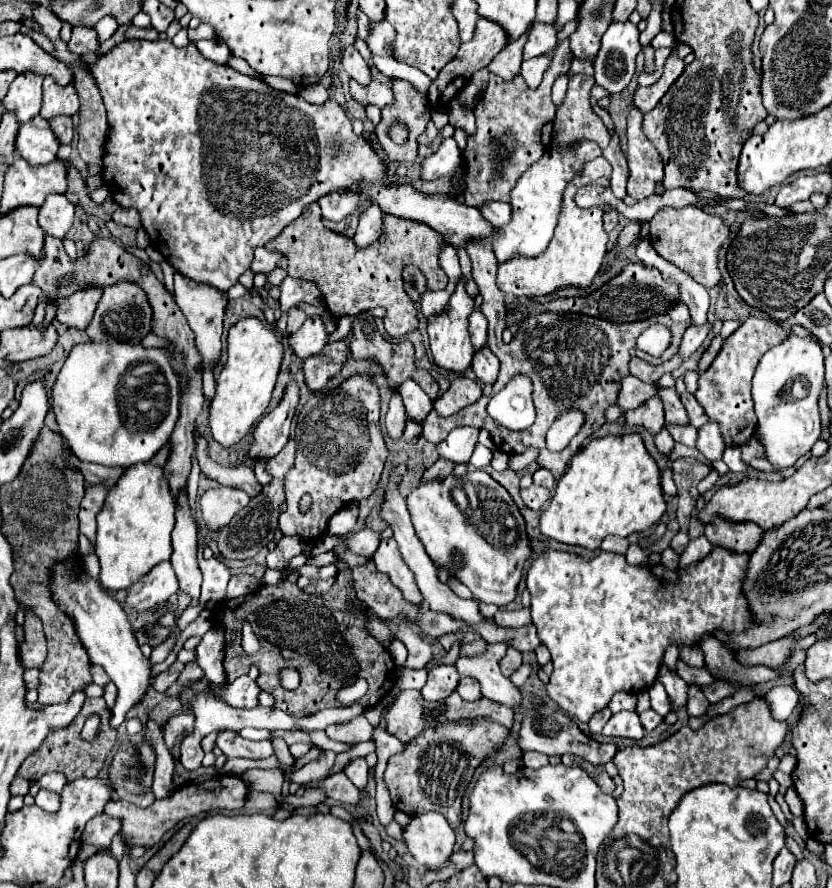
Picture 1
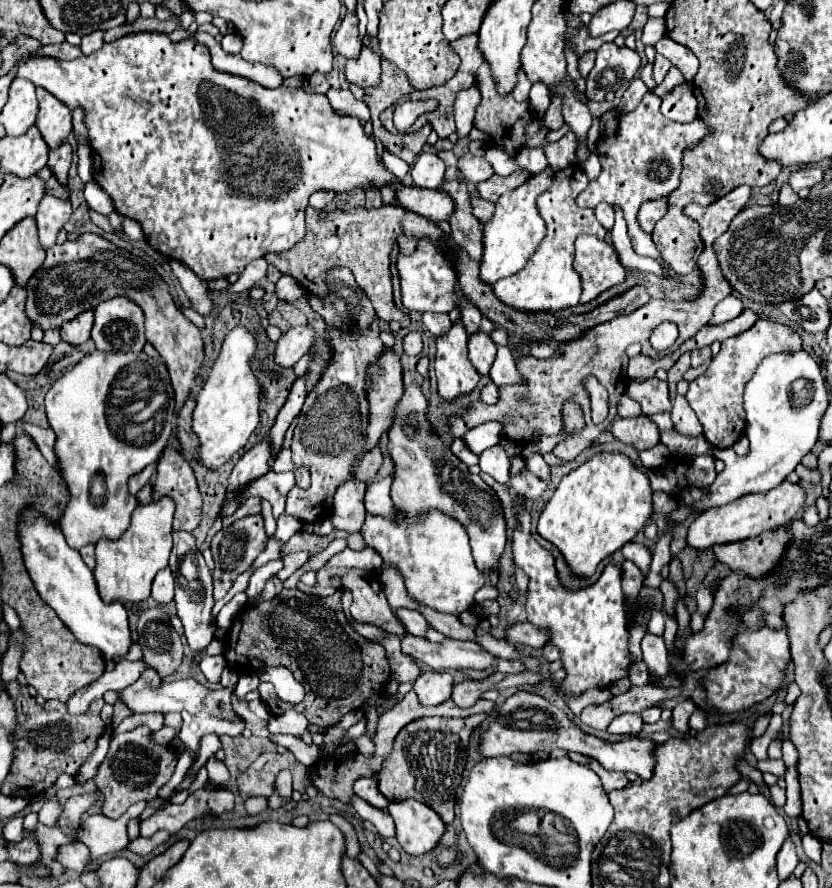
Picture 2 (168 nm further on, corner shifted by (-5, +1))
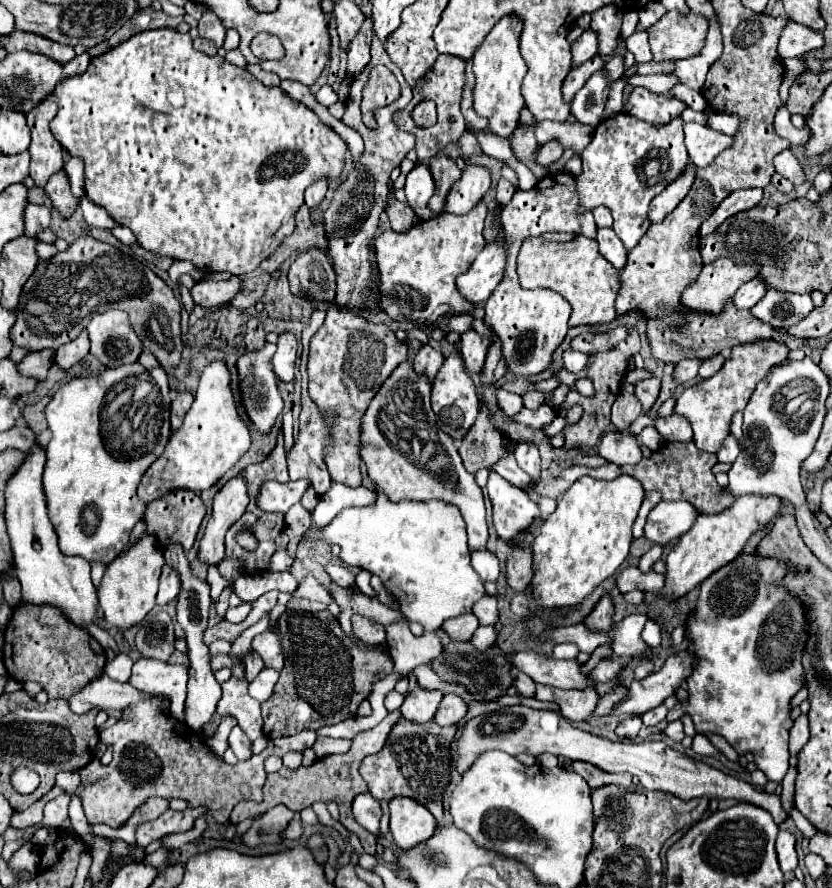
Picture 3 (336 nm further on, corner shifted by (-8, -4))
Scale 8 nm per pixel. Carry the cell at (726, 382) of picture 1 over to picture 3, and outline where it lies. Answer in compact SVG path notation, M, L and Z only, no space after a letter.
M756 340L754 344L744 344L740 348L732 348L732 358L724 362L722 370L716 372L712 378L700 380L698 384L684 388L676 394L676 406L674 414L686 418L692 426L694 438L698 450L704 452L718 452L722 440L730 434L730 420L736 410L744 410L748 404L756 384L768 374L768 370L774 364L780 364L786 360L788 346L776 340Z

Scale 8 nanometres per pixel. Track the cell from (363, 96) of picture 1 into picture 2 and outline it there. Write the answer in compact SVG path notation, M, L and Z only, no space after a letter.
M363 47L357 61L347 61L345 77L349 83L359 85L363 89L367 89L371 85L375 87L379 83L379 77L381 77L379 57L369 47Z

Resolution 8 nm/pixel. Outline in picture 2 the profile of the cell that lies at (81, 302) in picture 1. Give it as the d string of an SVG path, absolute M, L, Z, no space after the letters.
M93 309L79 313L75 319L67 321L61 325L61 337L67 343L79 345L85 343L91 335L91 327L93 327Z

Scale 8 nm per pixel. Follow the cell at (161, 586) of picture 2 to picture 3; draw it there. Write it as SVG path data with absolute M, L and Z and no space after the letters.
M164 566L162 576L160 576L160 590L156 596L156 604L166 606L178 596L178 592L180 592L180 574L172 566Z

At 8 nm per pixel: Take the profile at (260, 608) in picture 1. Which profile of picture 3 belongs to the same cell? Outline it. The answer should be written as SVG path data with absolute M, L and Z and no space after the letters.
M286 610L276 624L276 634L284 650L284 668L274 694L262 704L264 736L270 740L302 730L318 730L354 716L372 684L392 668L392 660L382 650L358 648L328 610L318 614L288 614Z

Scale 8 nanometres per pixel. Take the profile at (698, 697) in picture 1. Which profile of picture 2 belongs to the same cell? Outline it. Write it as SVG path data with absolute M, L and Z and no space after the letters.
M679 699L673 709L673 727L679 731L689 731L689 717L697 711L697 703L693 699Z

